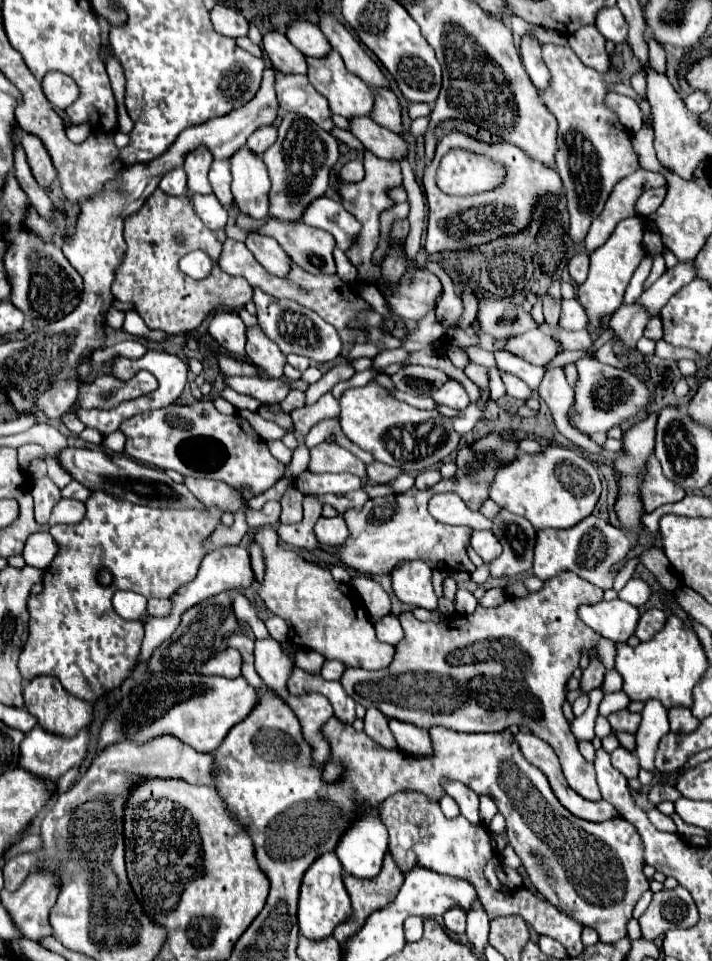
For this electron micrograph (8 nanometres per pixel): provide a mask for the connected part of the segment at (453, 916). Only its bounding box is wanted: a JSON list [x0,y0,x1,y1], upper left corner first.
[444,906,466,934]

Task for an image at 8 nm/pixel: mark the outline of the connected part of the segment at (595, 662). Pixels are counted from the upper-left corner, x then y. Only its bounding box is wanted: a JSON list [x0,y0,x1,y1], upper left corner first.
[581,656,606,693]

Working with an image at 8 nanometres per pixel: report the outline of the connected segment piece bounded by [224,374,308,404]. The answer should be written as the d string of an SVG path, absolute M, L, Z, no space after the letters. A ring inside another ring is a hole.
M224 374L224 382L226 382L226 386L234 388L236 392L248 394L248 396L260 400L262 404L278 404L286 398L286 394L292 388L298 388L298 390L308 388L308 384L304 380L298 380L292 386L286 386L282 380L274 380L274 378L266 378L266 376L248 378L248 376L226 376Z

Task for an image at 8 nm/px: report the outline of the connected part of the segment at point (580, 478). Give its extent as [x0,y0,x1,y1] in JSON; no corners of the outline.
[490,446,600,530]

